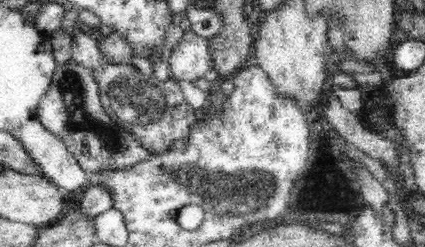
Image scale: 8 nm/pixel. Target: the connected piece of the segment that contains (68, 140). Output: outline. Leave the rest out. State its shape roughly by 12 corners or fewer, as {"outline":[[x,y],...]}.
{"outline":[[56,66],[37,112],[83,171],[151,155],[109,117],[94,74]]}

